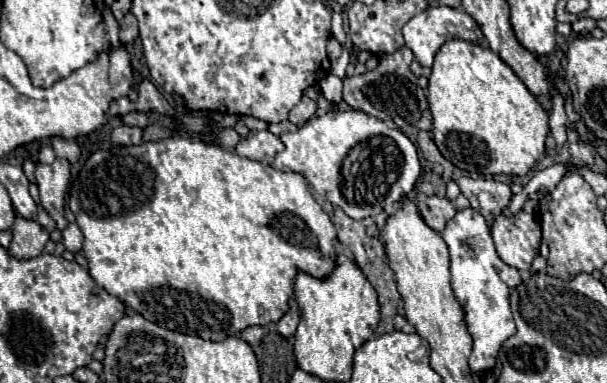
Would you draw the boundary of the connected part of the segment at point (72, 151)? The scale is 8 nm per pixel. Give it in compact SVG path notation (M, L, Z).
M52 138L50 140L56 156L66 158L70 164L76 164L80 158L80 146L74 140L62 140L62 138Z

